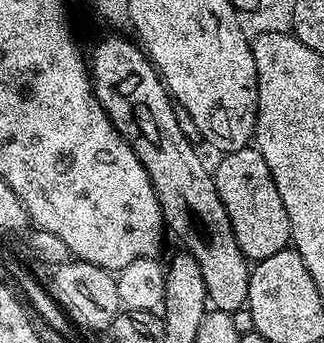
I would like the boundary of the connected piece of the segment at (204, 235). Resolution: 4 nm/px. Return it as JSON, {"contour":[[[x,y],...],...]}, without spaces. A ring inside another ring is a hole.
{"contour":[[[112,36],[104,38],[96,47],[90,50],[90,73],[92,75],[92,91],[96,93],[98,104],[110,116],[114,128],[134,148],[138,160],[142,160],[142,168],[150,176],[150,184],[154,184],[154,192],[158,196],[158,204],[162,208],[165,227],[181,242],[183,249],[194,260],[198,260],[198,268],[202,268],[202,280],[206,284],[208,301],[215,309],[236,312],[248,300],[250,288],[250,260],[242,252],[238,240],[234,236],[234,228],[226,208],[216,191],[216,179],[204,167],[197,147],[188,142],[186,136],[178,128],[177,117],[174,116],[174,99],[164,85],[163,78],[156,73],[148,55],[131,37]]]}

